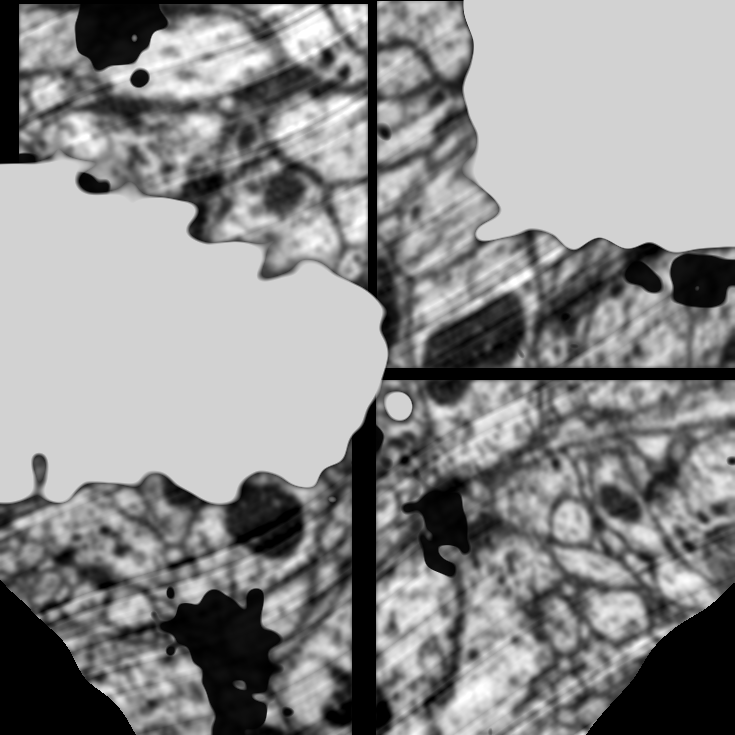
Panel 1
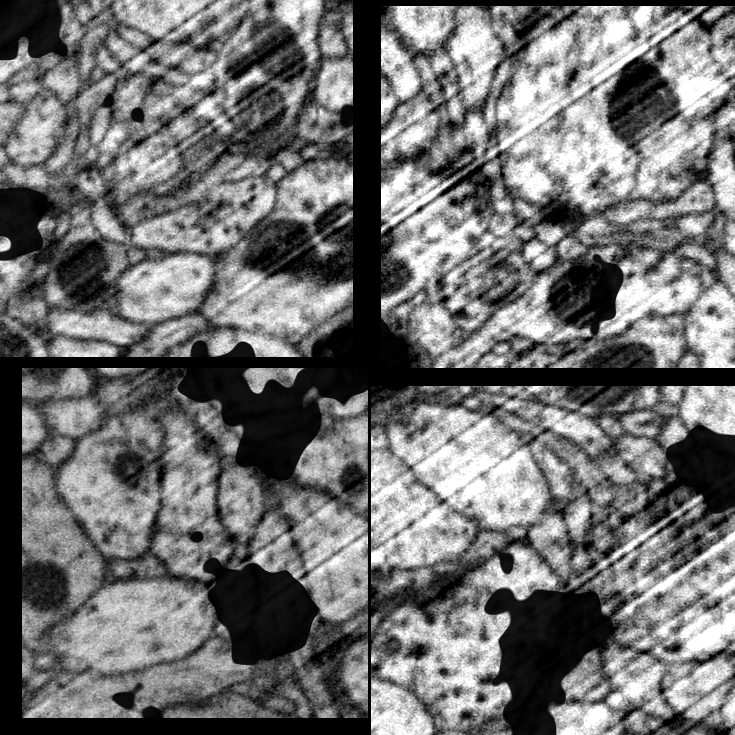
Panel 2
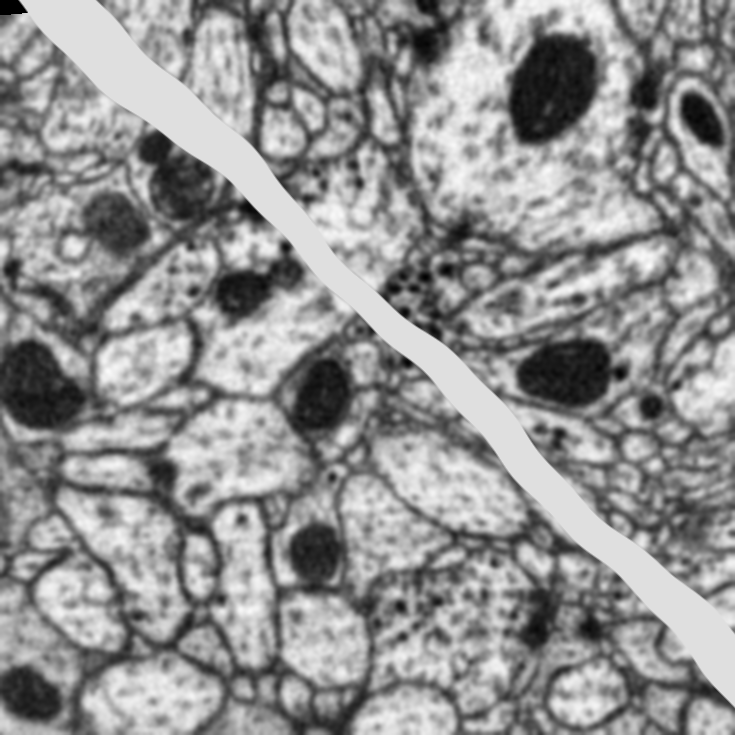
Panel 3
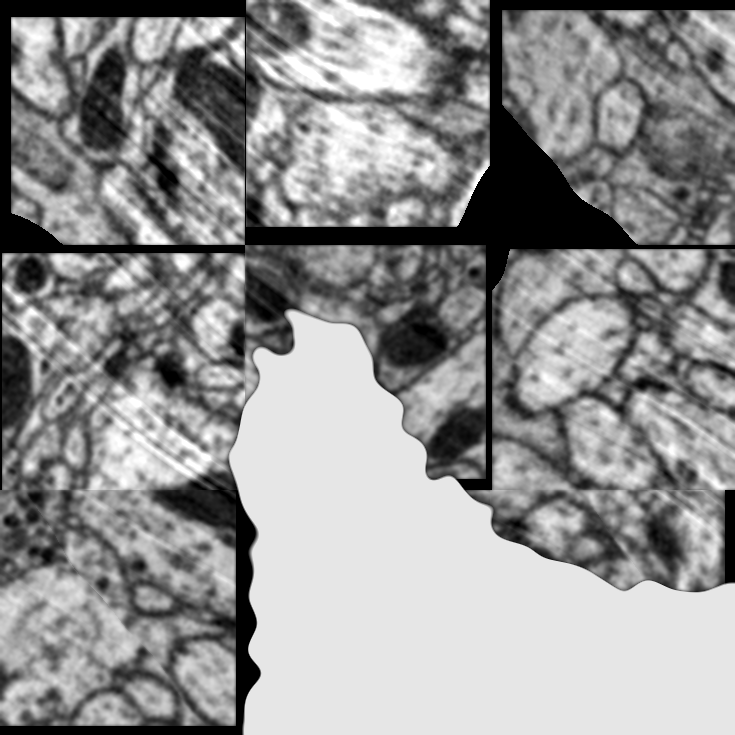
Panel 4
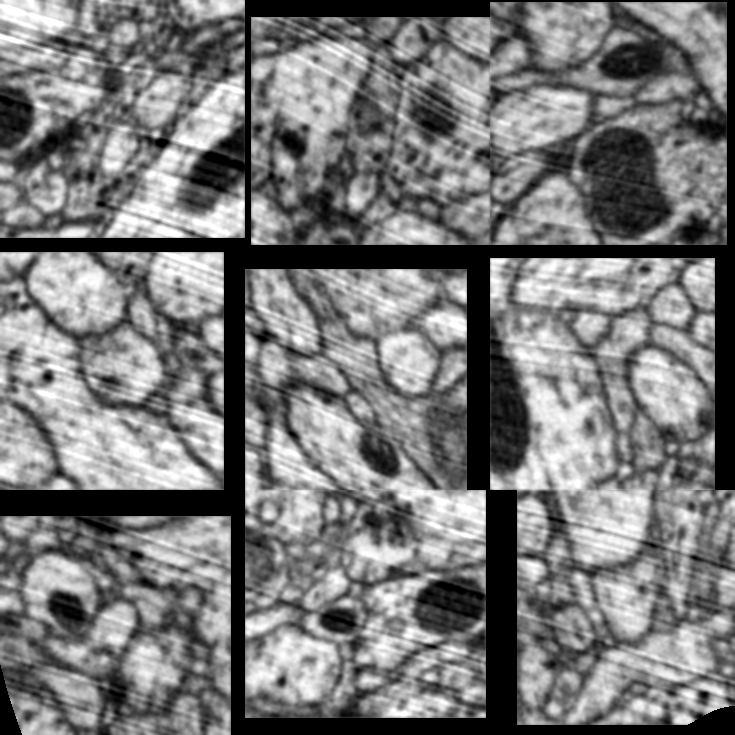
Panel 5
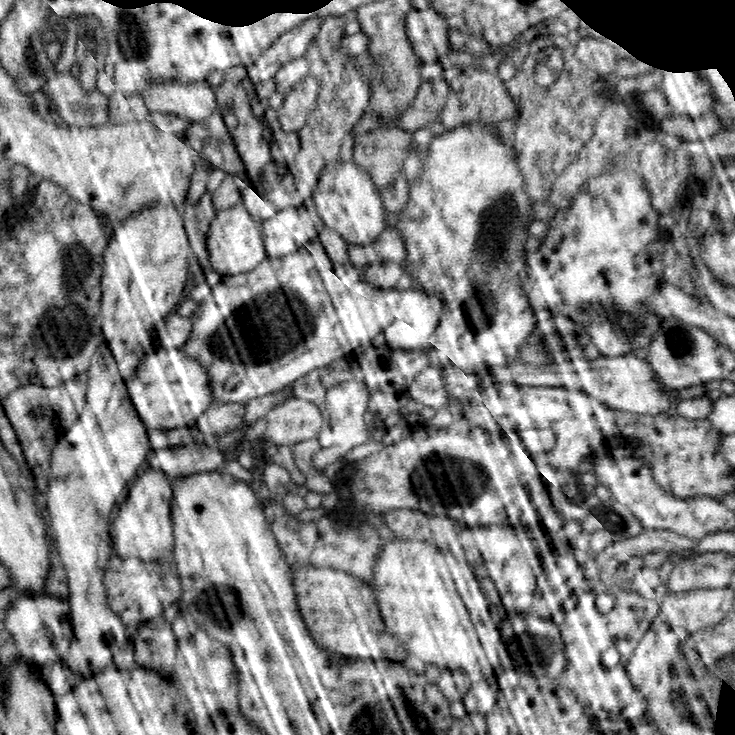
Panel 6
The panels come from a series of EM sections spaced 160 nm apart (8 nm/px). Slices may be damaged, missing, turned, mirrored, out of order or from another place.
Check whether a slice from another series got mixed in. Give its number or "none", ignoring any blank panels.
none

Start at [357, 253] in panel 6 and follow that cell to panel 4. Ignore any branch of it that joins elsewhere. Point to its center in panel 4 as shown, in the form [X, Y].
[150, 638]

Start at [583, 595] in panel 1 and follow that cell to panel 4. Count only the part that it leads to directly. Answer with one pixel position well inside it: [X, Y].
[224, 689]

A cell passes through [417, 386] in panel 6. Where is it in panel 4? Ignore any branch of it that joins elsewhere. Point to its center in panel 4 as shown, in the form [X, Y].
[56, 479]

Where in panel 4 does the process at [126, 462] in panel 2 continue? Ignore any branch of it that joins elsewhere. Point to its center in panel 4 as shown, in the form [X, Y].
[605, 451]

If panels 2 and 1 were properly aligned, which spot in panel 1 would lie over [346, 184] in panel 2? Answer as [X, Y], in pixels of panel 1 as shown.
[497, 424]

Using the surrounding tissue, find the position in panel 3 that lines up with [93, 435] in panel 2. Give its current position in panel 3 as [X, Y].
[39, 540]

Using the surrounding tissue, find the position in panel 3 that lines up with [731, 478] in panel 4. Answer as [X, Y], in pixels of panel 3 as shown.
[116, 525]

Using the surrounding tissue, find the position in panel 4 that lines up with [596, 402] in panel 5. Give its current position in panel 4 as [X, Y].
[204, 588]

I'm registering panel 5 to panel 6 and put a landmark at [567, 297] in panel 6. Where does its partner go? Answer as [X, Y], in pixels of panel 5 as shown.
[178, 606]

